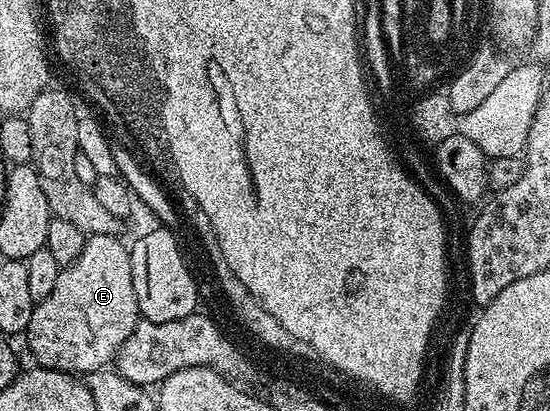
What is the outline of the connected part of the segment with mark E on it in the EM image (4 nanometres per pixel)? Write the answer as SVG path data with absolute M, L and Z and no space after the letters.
M116 234L86 237L83 252L70 266L63 266L59 280L47 300L36 303L31 312L31 324L23 335L38 367L61 370L74 376L88 376L94 370L106 369L116 359L119 348L136 328L139 315L135 300L135 284L131 280L130 247L120 242Z

